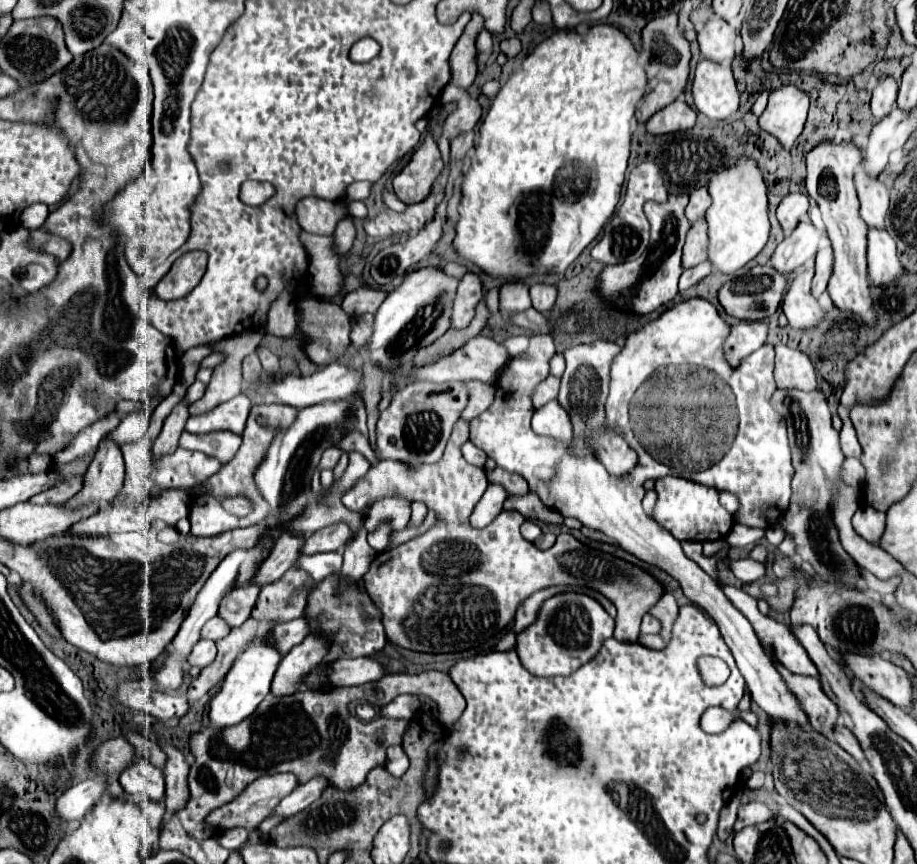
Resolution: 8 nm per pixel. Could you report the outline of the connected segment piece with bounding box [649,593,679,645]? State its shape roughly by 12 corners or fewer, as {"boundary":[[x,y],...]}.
{"boundary":[[671,593],[649,611],[661,621],[661,639],[671,641],[671,629],[679,607]]}

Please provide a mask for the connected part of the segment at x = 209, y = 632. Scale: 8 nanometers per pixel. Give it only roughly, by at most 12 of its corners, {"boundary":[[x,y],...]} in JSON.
{"boundary":[[213,617],[201,629],[203,639],[219,641],[229,635],[225,619]]}

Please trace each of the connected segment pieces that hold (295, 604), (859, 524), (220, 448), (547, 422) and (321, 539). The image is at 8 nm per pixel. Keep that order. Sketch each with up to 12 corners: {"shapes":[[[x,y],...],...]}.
{"shapes":[[[289,569],[265,585],[251,613],[255,621],[301,617],[313,579]],[[861,505],[853,529],[879,547],[885,513]],[[183,431],[179,447],[203,451],[227,463],[241,445],[233,431],[193,435]],[[557,401],[533,413],[533,431],[569,445],[569,415]],[[335,523],[309,535],[301,553],[339,551],[351,537]]]}

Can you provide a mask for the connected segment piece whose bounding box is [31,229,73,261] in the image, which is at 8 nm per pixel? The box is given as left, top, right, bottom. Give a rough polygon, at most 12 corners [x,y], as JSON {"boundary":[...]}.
{"boundary":[[45,229],[31,231],[37,249],[59,261],[71,255],[71,243]]}

